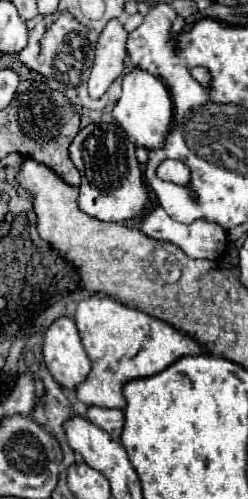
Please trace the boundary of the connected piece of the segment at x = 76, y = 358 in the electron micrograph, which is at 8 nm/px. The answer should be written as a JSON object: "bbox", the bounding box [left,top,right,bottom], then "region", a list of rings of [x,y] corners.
{"bbox":[42,317,90,389],"region":[[[58,317],[44,333],[42,355],[52,377],[68,389],[74,389],[90,373],[90,359],[80,343],[74,319]]]}

